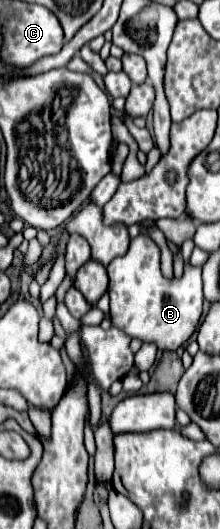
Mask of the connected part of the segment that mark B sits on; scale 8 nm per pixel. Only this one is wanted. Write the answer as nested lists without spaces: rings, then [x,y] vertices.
[[[136,236],[130,242],[128,252],[108,264],[112,324],[128,332],[132,338],[156,342],[160,350],[176,350],[182,354],[182,344],[196,330],[196,324],[202,316],[204,301],[202,268],[189,263],[194,247],[192,239],[186,240],[181,246],[184,276],[180,280],[166,280],[160,269],[161,252],[156,242],[148,236]]]

